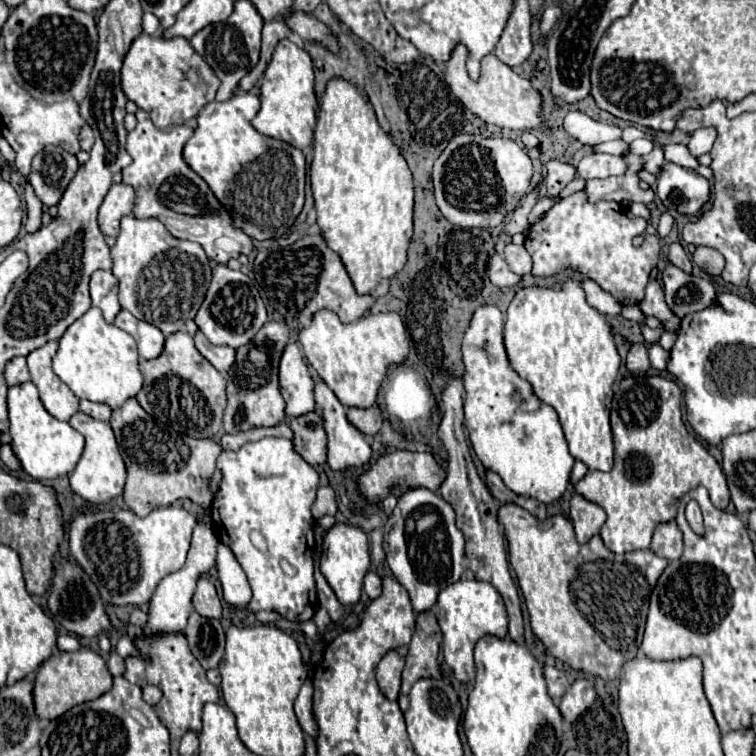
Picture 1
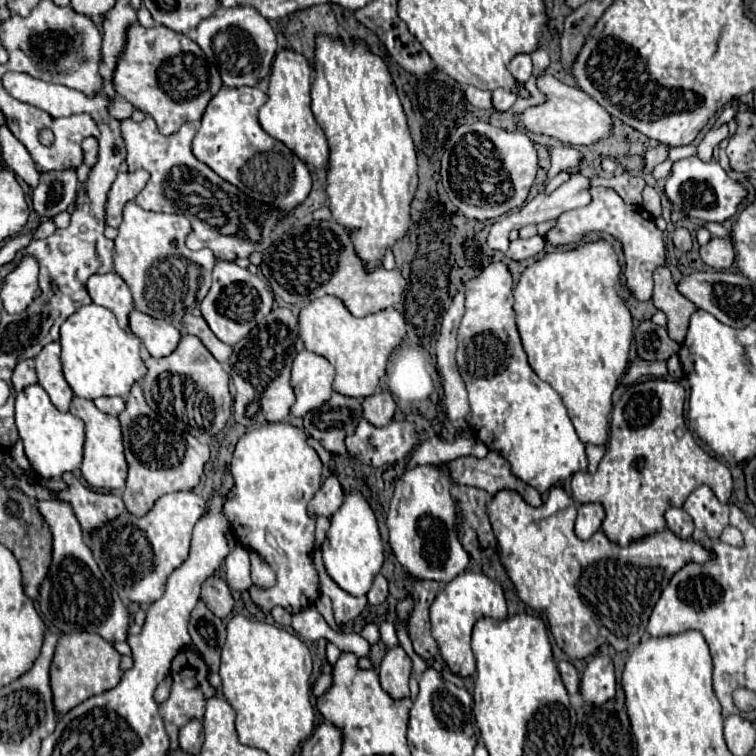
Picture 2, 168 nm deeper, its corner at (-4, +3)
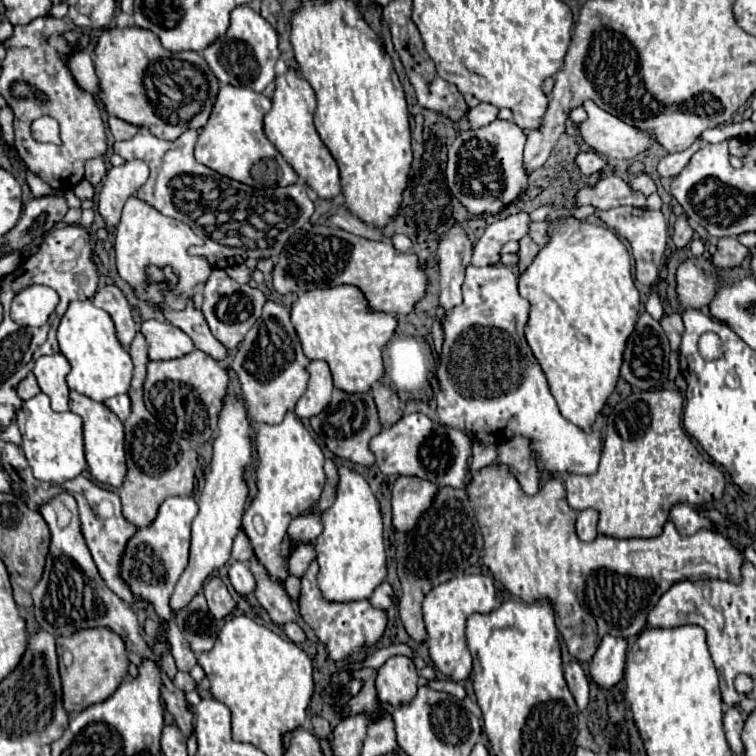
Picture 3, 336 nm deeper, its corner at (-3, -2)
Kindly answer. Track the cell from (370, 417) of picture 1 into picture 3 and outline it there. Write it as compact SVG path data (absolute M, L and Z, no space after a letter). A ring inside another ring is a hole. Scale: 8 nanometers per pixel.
M378 385L374 389L374 403L376 403L376 409L378 409L378 419L382 423L382 429L392 427L402 417L404 405L390 387Z

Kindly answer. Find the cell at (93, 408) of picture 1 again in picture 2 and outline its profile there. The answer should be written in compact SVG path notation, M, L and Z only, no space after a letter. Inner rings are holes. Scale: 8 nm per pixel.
M113 396L113 398L97 398L97 400L93 400L93 402L95 402L95 406L97 406L99 410L103 410L103 412L107 412L107 414L111 414L111 416L117 416L117 414L123 412L123 408L125 408L125 400L119 398L119 396Z

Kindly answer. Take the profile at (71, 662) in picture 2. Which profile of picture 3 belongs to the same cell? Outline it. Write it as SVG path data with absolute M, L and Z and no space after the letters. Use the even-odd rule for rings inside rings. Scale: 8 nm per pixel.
M106 627L78 631L72 637L58 637L56 643L62 679L62 705L70 715L108 699L118 689L128 671L126 647L122 639L118 639L118 635L112 631L106 631Z

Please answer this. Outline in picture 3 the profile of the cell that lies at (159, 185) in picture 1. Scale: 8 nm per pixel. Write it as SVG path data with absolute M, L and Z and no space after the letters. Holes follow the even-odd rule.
M140 127L138 133L128 141L116 141L114 153L126 161L140 159L150 167L150 179L138 189L138 199L152 205L162 215L184 221L192 231L204 239L202 247L192 247L190 255L206 255L212 267L228 269L232 265L244 263L248 257L264 259L274 257L282 251L286 239L294 235L314 213L314 203L310 201L304 185L296 183L290 187L276 189L252 189L238 181L218 175L216 171L204 167L194 159L194 143L198 133L188 129L180 139L160 157L160 169L154 183L154 135ZM254 199L260 199L260 211L254 207ZM254 213L258 213L258 225L254 225Z

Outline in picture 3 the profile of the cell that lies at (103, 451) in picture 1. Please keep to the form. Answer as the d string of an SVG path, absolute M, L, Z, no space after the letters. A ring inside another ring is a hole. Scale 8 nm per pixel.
M76 391L70 393L70 411L80 415L84 421L84 451L90 475L96 483L112 489L120 489L126 477L126 459L124 459L124 427L120 419L104 407L104 403L86 399Z

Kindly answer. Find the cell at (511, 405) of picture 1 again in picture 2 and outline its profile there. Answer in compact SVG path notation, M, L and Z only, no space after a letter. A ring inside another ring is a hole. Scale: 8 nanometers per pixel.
M493 262L479 270L475 278L467 284L467 300L465 300L465 314L457 334L457 366L459 374L465 382L471 406L469 426L485 426L477 430L477 438L489 448L499 450L509 462L511 470L517 478L545 494L551 486L561 484L563 480L571 478L579 470L587 470L587 454L585 444L579 440L567 410L561 402L561 396L543 382L527 362L527 354L523 350L517 324L515 324L515 310L513 310L513 278L511 270L505 262ZM469 372L493 372L491 376L469 376Z

